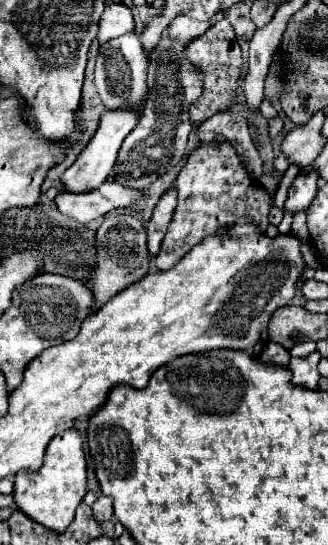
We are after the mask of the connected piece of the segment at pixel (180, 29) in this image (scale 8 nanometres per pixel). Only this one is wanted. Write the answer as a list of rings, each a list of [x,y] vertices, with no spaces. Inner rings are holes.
[[[177,17],[177,21],[173,21],[173,25],[169,27],[169,37],[171,39],[181,39],[183,45],[187,45],[189,41],[193,41],[197,35],[201,35],[211,23],[207,21],[193,21],[189,17]]]

